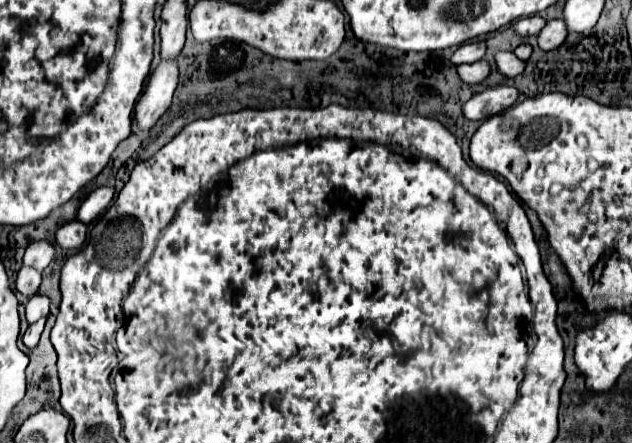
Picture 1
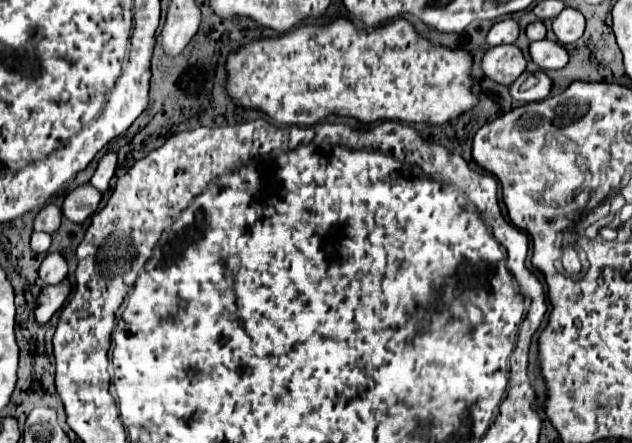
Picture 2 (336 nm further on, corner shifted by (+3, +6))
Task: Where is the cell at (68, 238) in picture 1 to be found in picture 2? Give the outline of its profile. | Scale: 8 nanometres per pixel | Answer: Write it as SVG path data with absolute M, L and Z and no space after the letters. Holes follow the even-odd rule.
M84 183L74 187L66 199L64 199L64 215L74 221L74 223L84 223L90 215L96 213L98 203L102 199L102 193L98 189L94 189L92 183Z

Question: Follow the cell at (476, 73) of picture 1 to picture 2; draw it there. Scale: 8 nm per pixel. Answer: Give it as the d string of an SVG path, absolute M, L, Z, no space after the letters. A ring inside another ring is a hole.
M498 45L484 55L482 69L500 85L510 85L526 69L526 59L516 45Z

